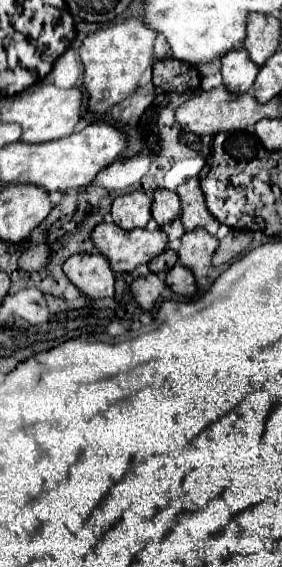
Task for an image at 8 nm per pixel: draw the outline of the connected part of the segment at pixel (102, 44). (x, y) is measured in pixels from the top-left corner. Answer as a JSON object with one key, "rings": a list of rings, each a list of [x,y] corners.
{"rings":[[[128,18],[84,38],[80,46],[80,60],[84,64],[84,88],[88,92],[88,110],[92,114],[104,114],[136,92],[140,76],[152,64],[154,38],[156,32],[140,24],[140,18]]]}

